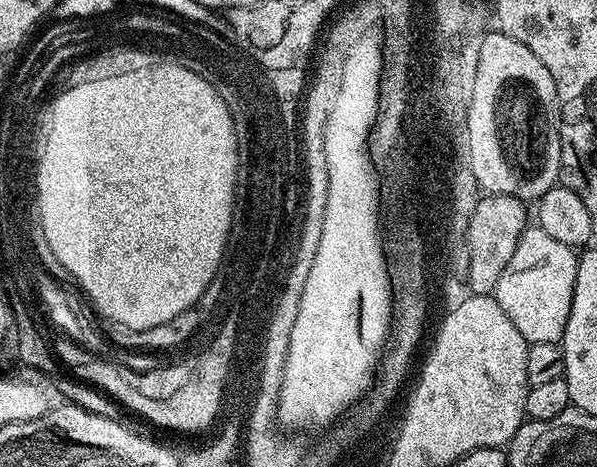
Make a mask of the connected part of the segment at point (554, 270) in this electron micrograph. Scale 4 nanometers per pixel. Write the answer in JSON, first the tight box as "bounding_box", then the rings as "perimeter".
{"bounding_box":[492,224,579,343],"perimeter":[[[537,224],[531,225],[522,233],[516,244],[516,252],[512,252],[512,260],[508,260],[508,268],[504,276],[496,284],[492,297],[508,312],[508,320],[516,324],[520,336],[531,342],[556,342],[561,343],[564,328],[568,324],[568,312],[572,312],[572,294],[576,284],[579,255],[575,247],[560,244],[560,240],[548,236]]]}

